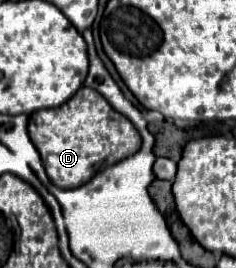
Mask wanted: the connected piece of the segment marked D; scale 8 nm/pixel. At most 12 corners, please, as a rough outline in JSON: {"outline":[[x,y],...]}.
{"outline":[[101,93],[29,115],[63,189],[137,153],[141,135]]}

